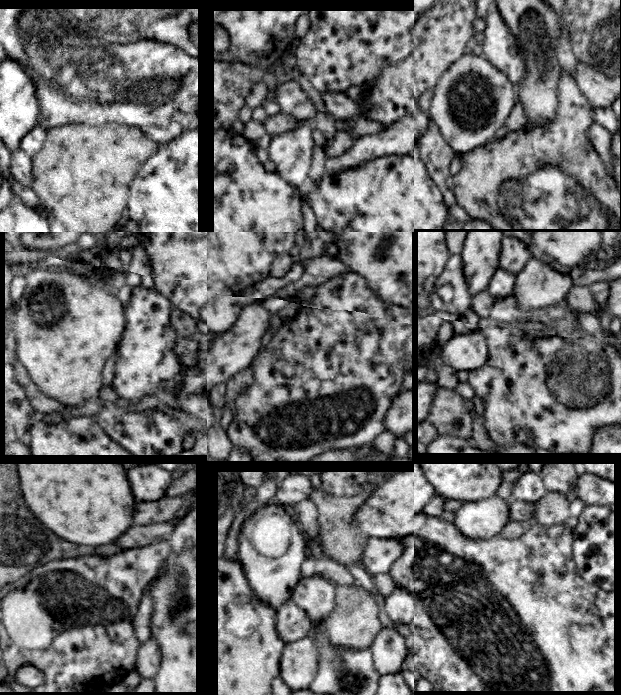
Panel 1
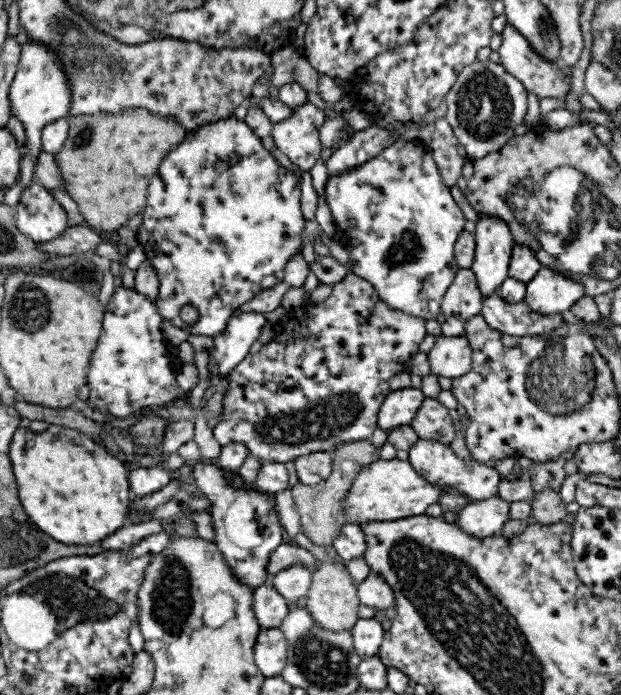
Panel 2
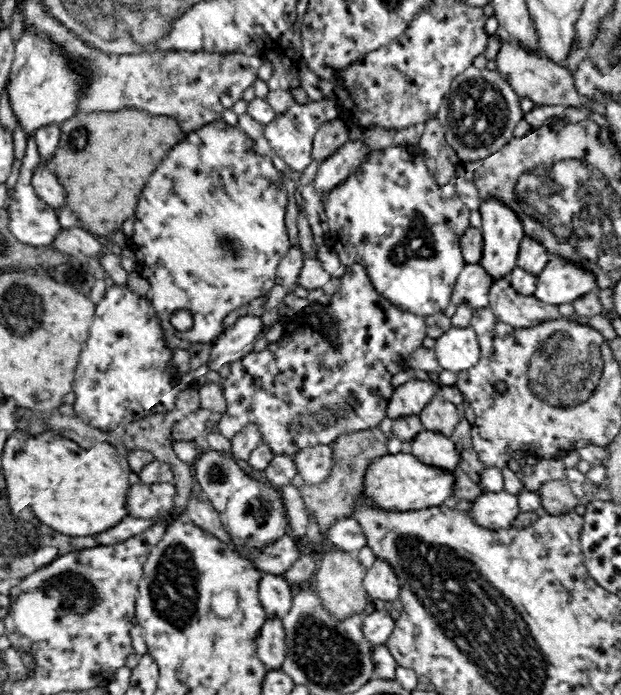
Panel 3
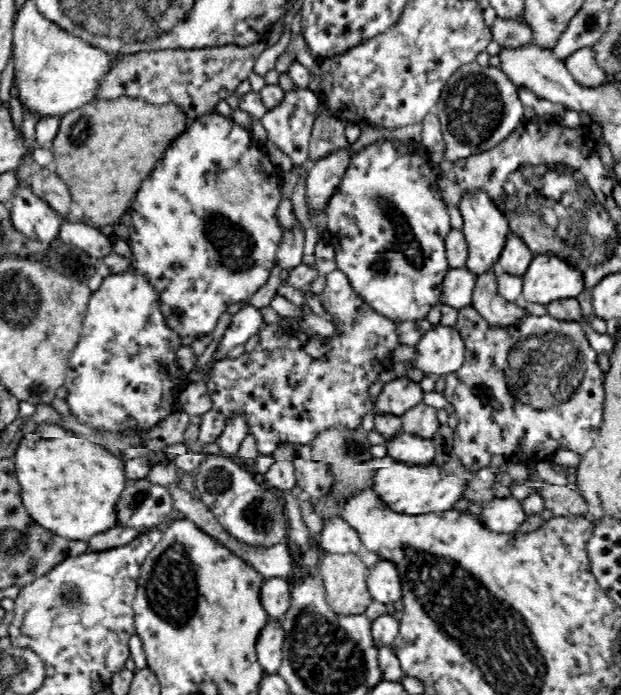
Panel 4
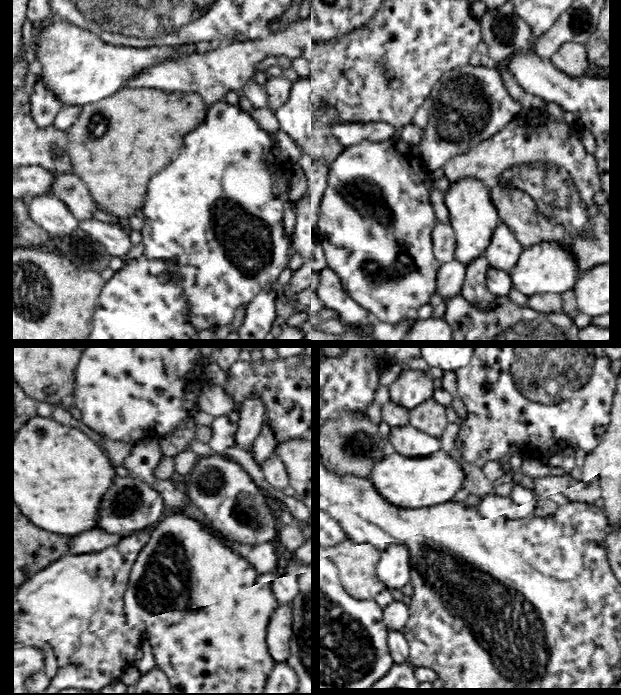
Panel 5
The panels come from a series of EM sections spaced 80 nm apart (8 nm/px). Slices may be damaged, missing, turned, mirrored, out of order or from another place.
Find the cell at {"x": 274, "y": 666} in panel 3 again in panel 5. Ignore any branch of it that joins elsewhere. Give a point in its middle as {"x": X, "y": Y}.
{"x": 280, "y": 636}

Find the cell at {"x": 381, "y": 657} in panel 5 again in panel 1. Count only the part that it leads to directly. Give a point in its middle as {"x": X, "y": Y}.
{"x": 351, "y": 676}

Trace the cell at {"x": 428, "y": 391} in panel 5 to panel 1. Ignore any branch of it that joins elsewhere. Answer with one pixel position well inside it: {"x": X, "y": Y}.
{"x": 407, "y": 411}

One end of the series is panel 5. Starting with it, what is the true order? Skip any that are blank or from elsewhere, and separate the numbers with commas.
5, 4, 3, 2, 1

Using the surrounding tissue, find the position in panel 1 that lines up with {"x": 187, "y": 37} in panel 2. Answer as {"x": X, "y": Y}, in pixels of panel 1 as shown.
{"x": 166, "y": 44}

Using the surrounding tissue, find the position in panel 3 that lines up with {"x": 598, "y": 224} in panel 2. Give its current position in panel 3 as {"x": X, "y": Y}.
{"x": 605, "y": 219}

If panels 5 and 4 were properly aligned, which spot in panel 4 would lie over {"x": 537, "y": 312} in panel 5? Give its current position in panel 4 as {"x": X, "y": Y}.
{"x": 549, "y": 316}

